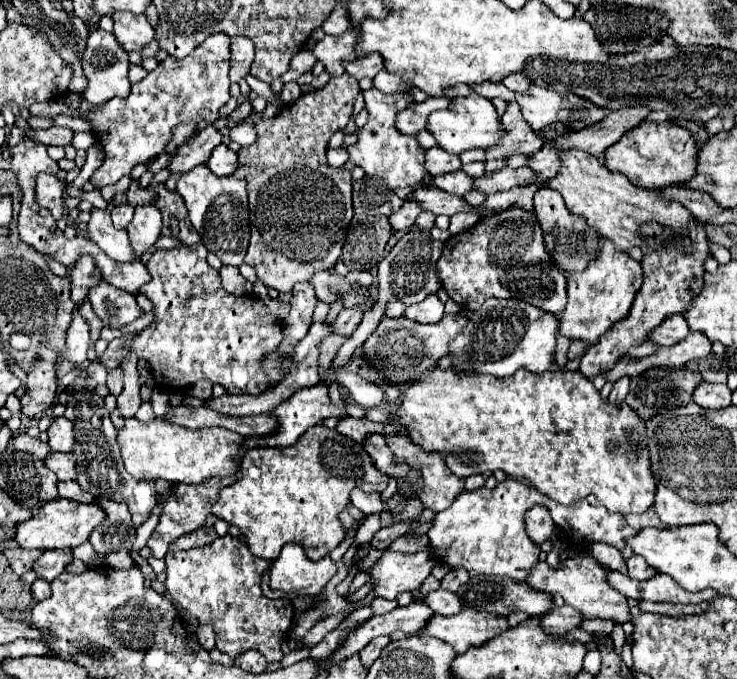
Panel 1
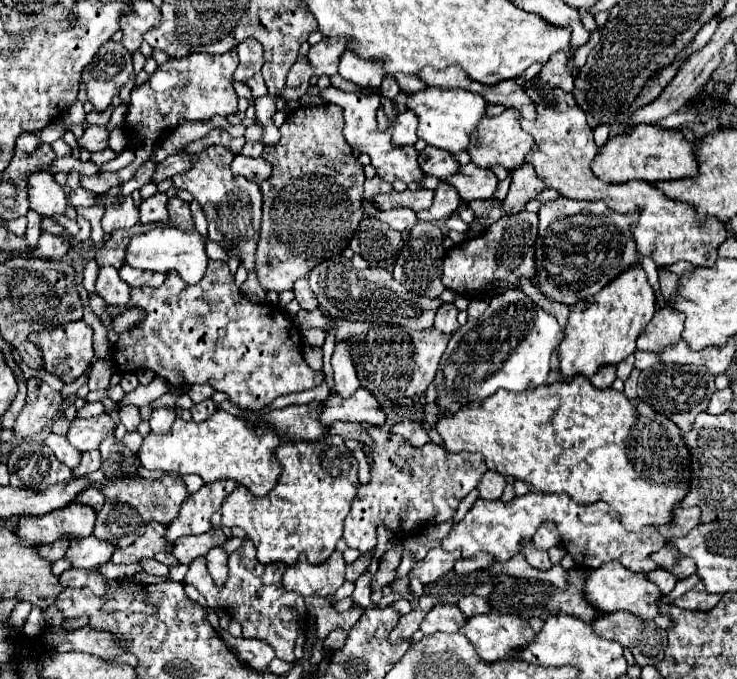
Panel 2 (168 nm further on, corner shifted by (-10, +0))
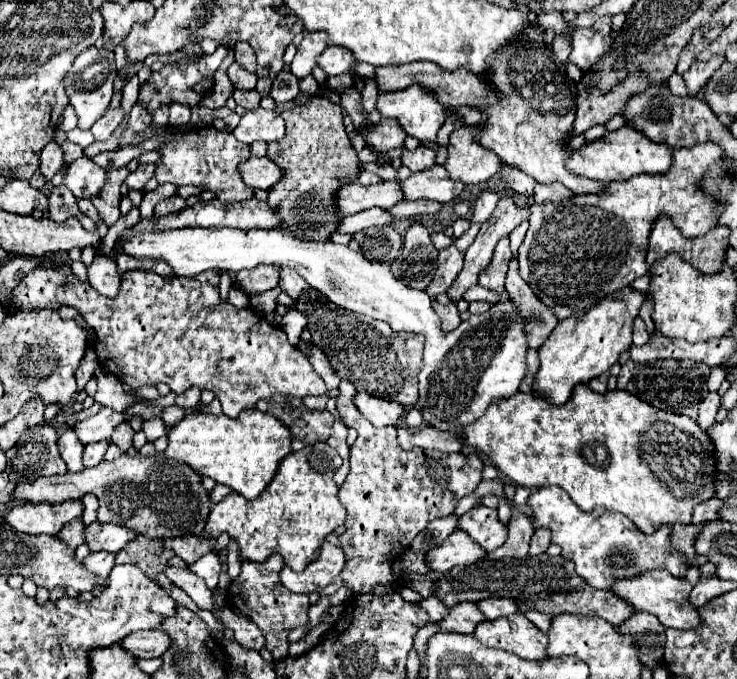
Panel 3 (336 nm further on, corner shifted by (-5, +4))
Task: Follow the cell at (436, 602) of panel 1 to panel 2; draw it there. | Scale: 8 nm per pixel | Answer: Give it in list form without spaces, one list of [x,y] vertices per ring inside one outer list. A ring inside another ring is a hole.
[[[467,595],[467,597],[461,597],[459,599],[459,609],[463,609],[463,613],[467,617],[475,617],[475,615],[483,615],[483,613],[491,613],[491,605],[489,601],[477,597],[477,595]]]

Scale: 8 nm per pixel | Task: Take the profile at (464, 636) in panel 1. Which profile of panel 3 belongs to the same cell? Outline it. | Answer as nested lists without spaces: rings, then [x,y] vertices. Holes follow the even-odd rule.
[[[522,613],[478,623],[474,637],[494,649],[510,651],[522,659],[544,659],[548,637],[534,627]]]

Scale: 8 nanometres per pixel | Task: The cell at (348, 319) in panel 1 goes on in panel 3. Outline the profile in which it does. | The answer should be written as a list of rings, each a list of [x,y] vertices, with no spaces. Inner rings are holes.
[[[340,381],[340,395],[336,397],[336,409],[346,421],[348,427],[354,427],[358,431],[356,443],[350,447],[350,473],[346,481],[340,485],[340,503],[346,507],[346,531],[340,535],[342,551],[346,555],[346,565],[340,573],[344,587],[348,587],[354,593],[370,593],[376,583],[392,585],[394,589],[402,587],[402,579],[390,577],[390,563],[394,557],[402,555],[412,539],[436,517],[448,517],[452,515],[456,503],[474,491],[474,487],[482,481],[482,469],[484,463],[476,453],[442,453],[442,451],[424,451],[424,449],[412,449],[404,451],[396,443],[396,427],[374,427],[370,421],[366,421],[358,409],[354,409],[352,397],[356,389],[350,381]]]

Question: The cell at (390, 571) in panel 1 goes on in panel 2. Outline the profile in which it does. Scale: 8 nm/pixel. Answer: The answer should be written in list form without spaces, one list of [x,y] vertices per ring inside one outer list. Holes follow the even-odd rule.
[[[435,547],[427,553],[425,559],[417,561],[411,575],[417,577],[421,583],[433,583],[435,579],[443,577],[447,571],[453,569],[455,561],[461,557],[459,549],[457,551],[443,551],[441,547]]]

